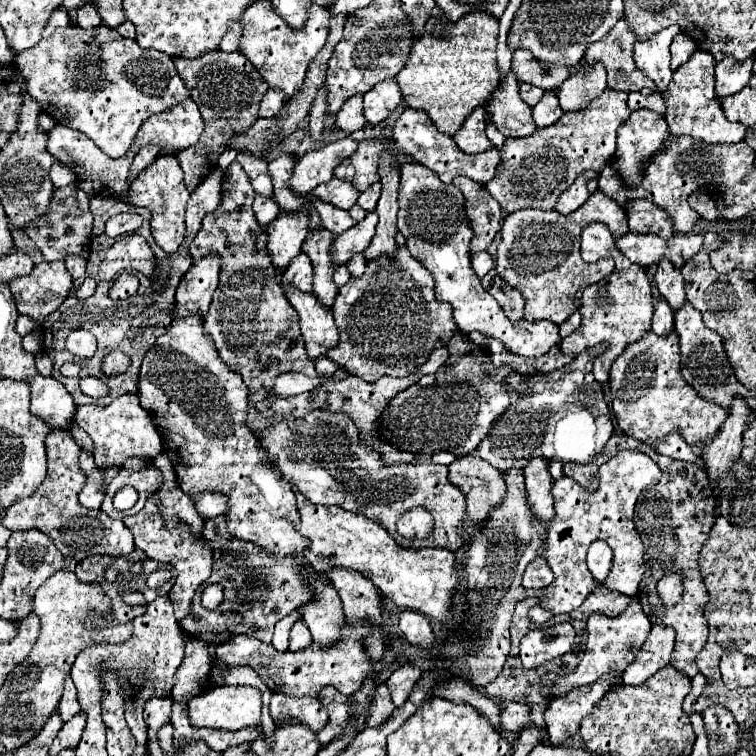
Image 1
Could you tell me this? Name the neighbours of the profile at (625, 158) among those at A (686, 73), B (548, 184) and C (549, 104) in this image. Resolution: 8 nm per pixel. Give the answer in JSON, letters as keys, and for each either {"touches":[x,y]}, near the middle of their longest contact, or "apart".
{"A":{"touches":[667,125]},"B":{"touches":[616,136]},"C":"apart"}

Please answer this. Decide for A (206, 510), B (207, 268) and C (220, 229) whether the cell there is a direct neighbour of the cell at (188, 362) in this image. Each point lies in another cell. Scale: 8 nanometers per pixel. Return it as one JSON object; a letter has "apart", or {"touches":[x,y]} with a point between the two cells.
{"A":{"touches":[218,492]},"B":{"touches":[190,314]},"C":{"touches":[226,362]}}

